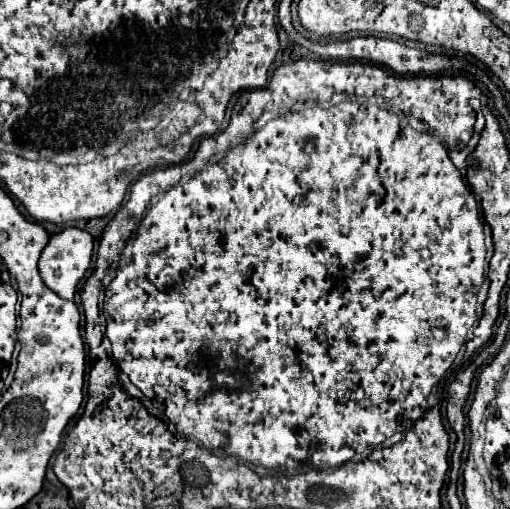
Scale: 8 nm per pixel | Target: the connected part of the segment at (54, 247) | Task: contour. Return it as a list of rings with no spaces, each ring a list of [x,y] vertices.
[[[68,227],[58,235],[52,235],[48,245],[44,247],[42,255],[40,255],[40,275],[42,281],[46,283],[48,289],[52,289],[54,293],[58,293],[62,299],[74,299],[76,289],[80,279],[86,275],[86,271],[90,269],[90,261],[92,261],[92,249],[94,249],[94,239],[88,231],[82,231],[78,227]]]

